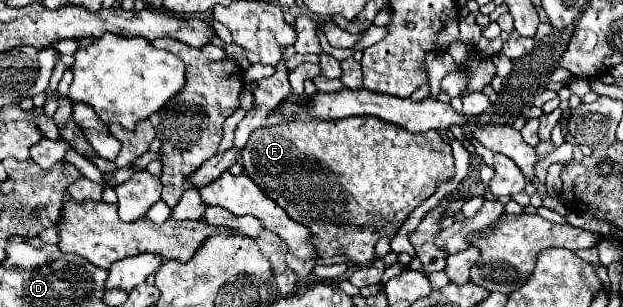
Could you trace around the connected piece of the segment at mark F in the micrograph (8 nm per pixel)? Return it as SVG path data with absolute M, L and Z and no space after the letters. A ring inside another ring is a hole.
M352 116L346 120L328 122L288 122L258 128L250 134L250 140L240 154L244 172L256 182L256 186L260 186L268 198L280 204L292 220L312 230L312 242L322 258L344 254L360 266L372 260L374 244L380 236L392 236L408 214L434 192L436 184L454 174L452 148L436 130L412 134L374 116Z

